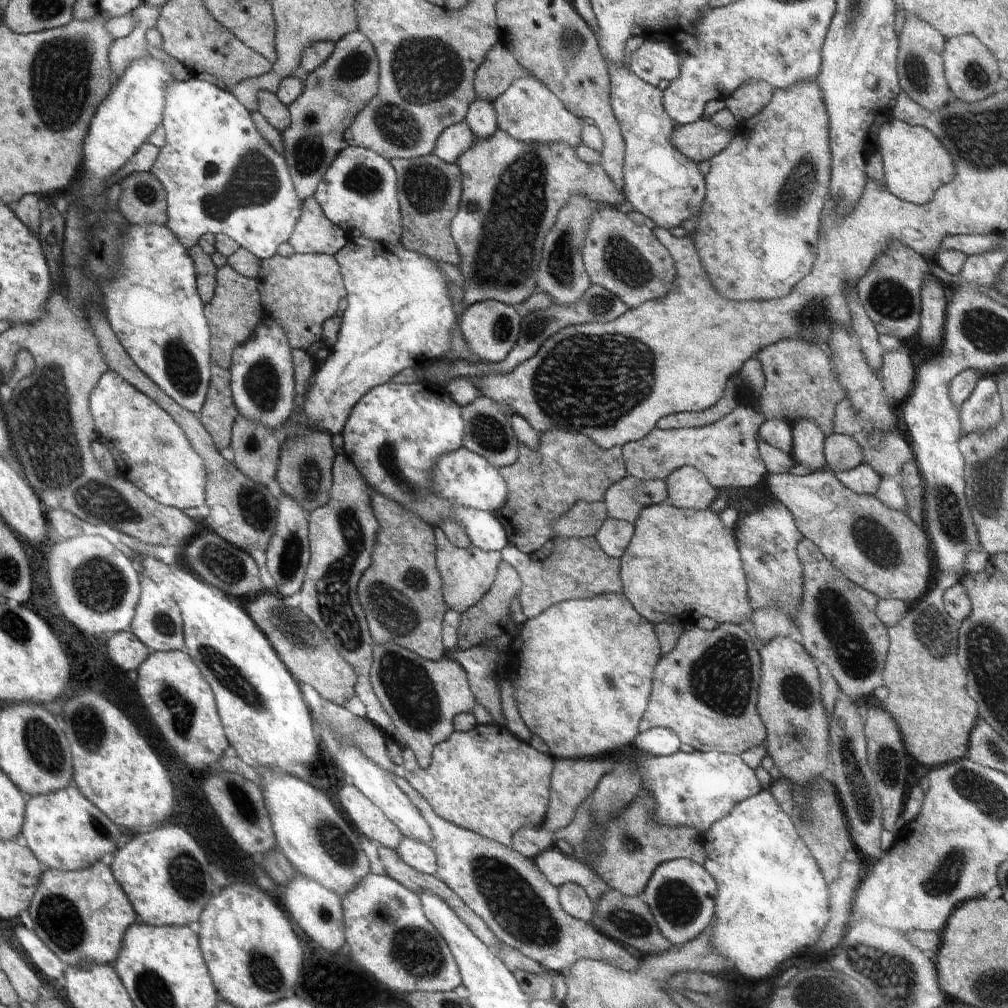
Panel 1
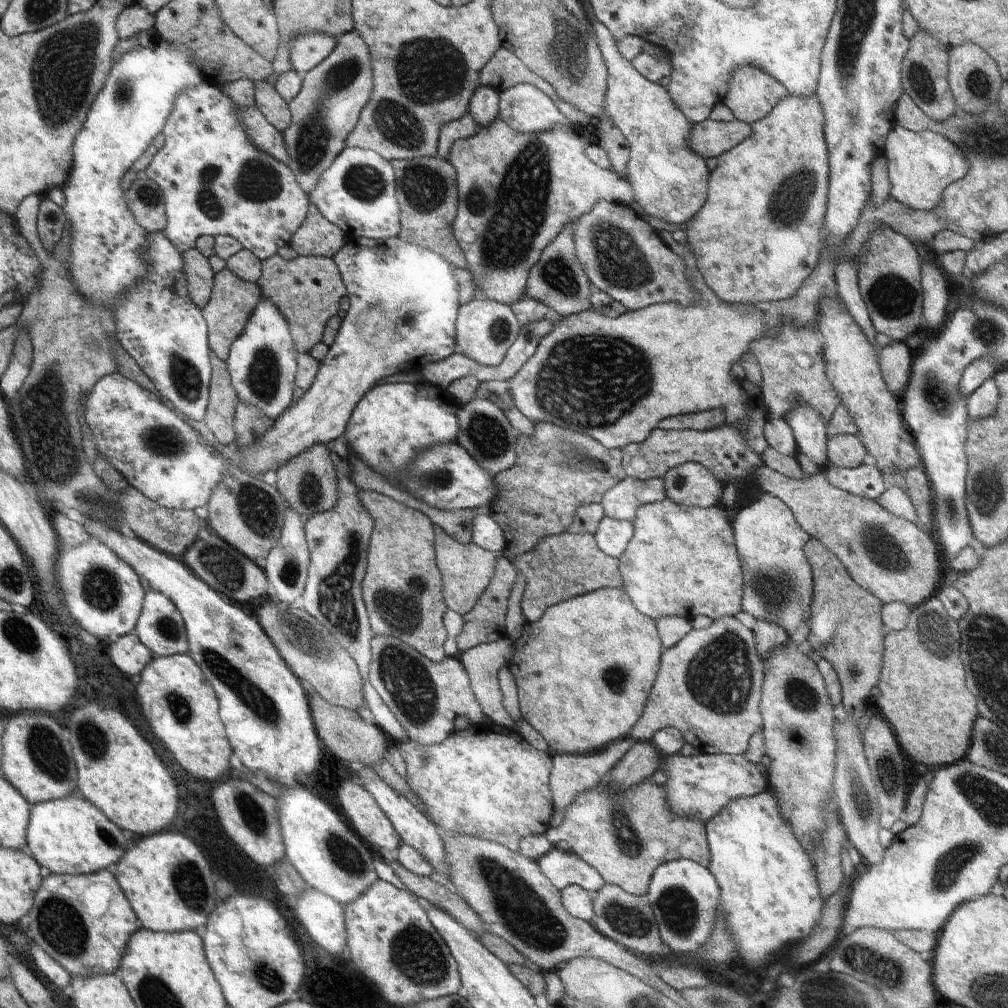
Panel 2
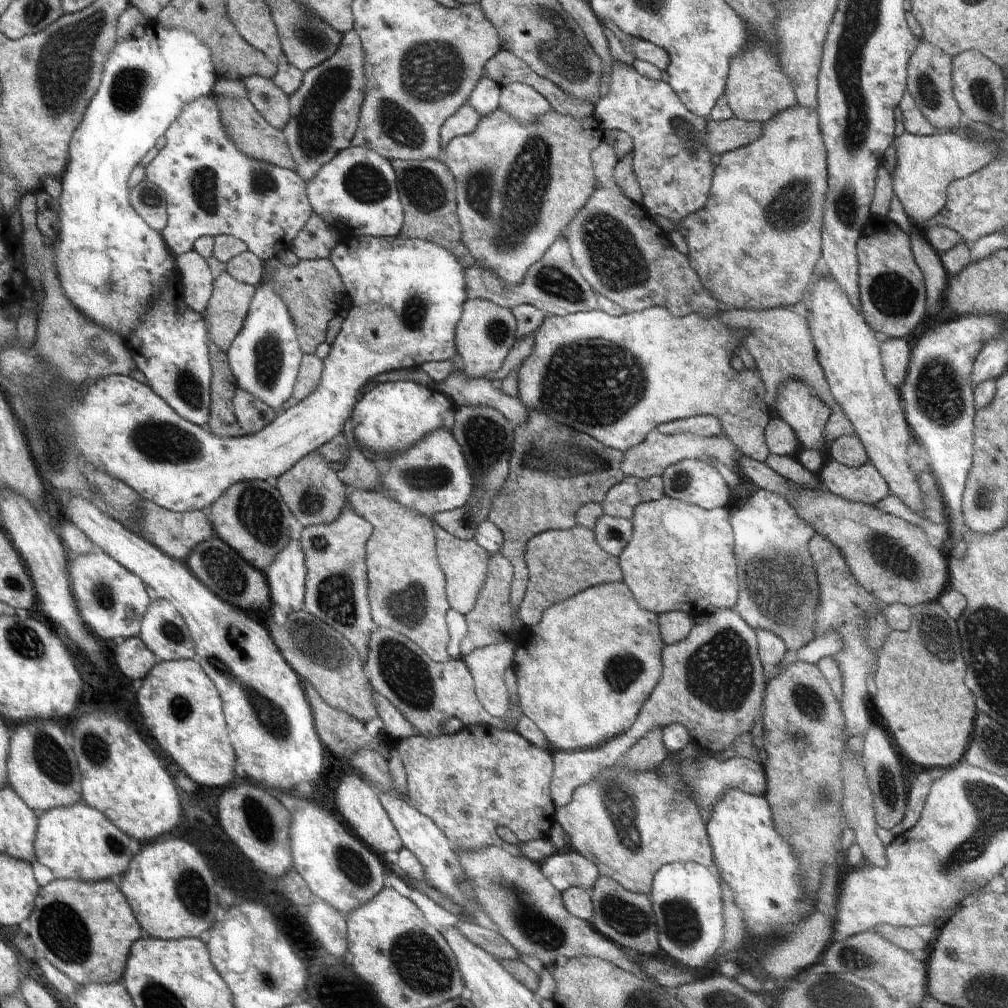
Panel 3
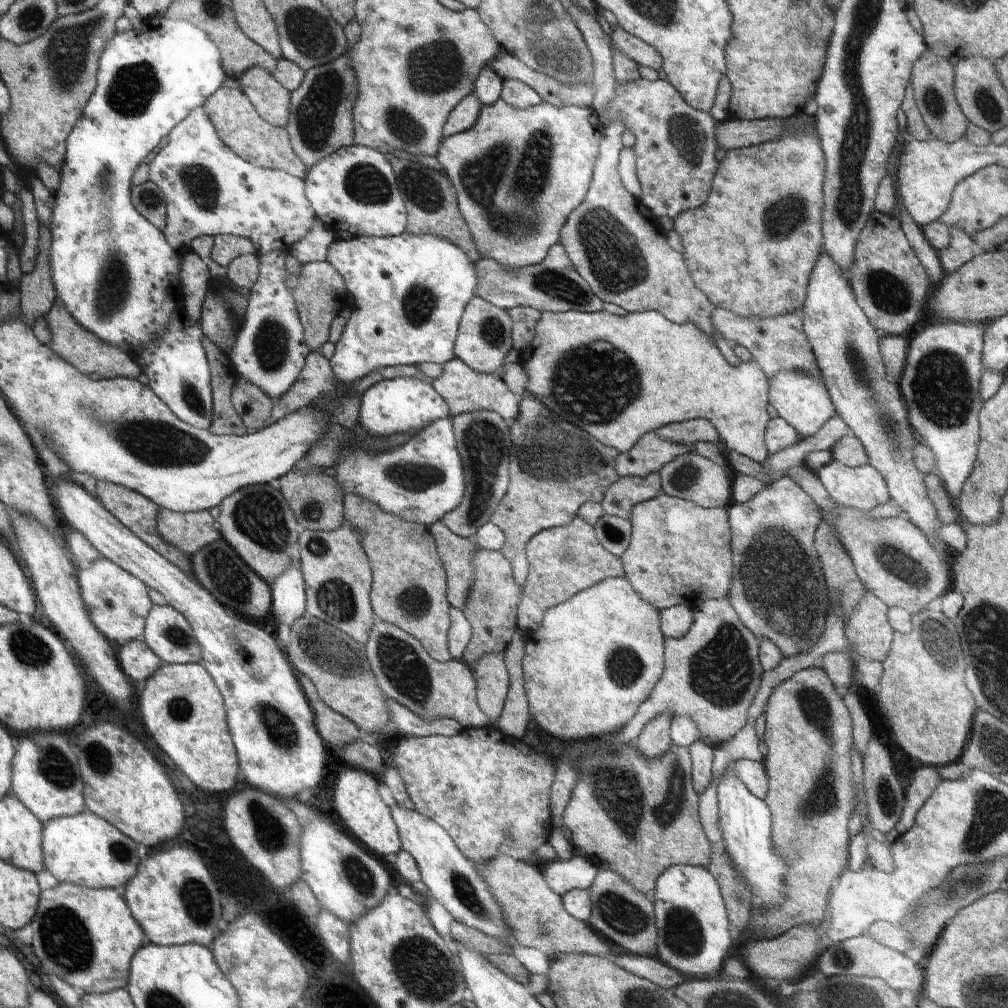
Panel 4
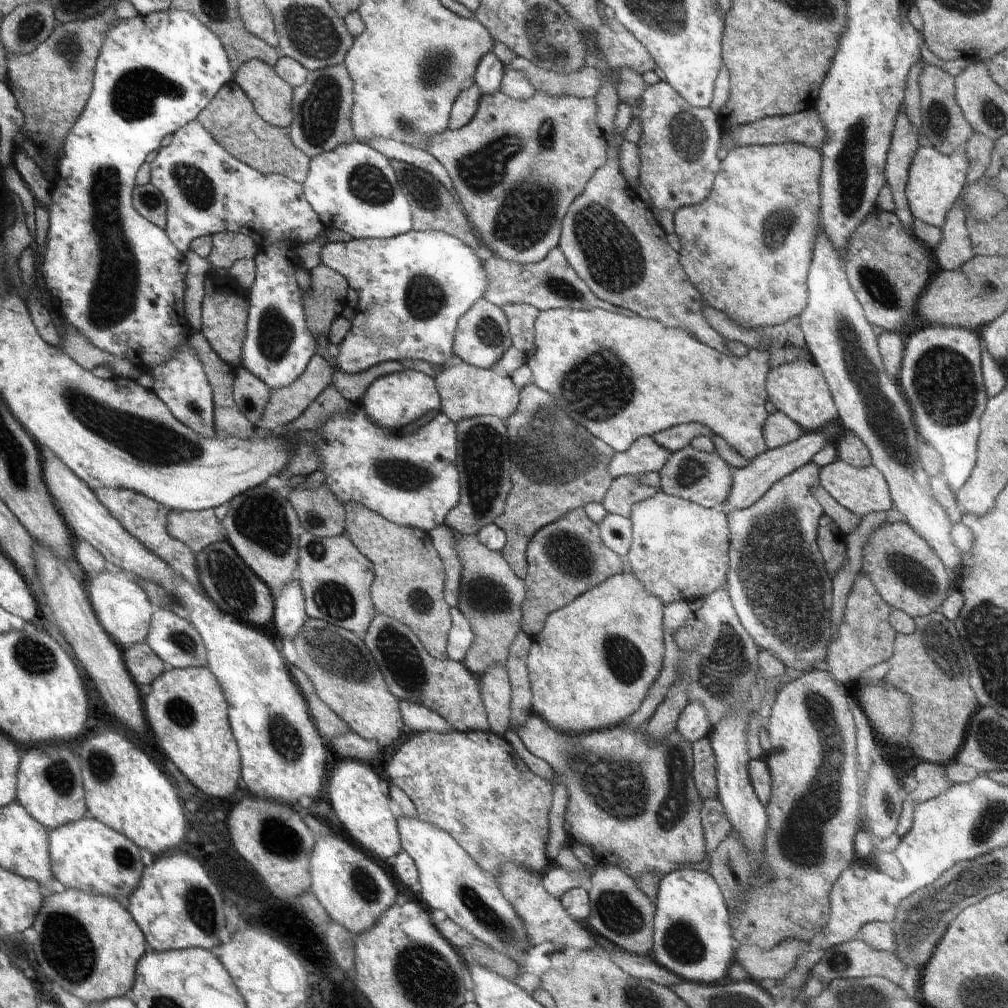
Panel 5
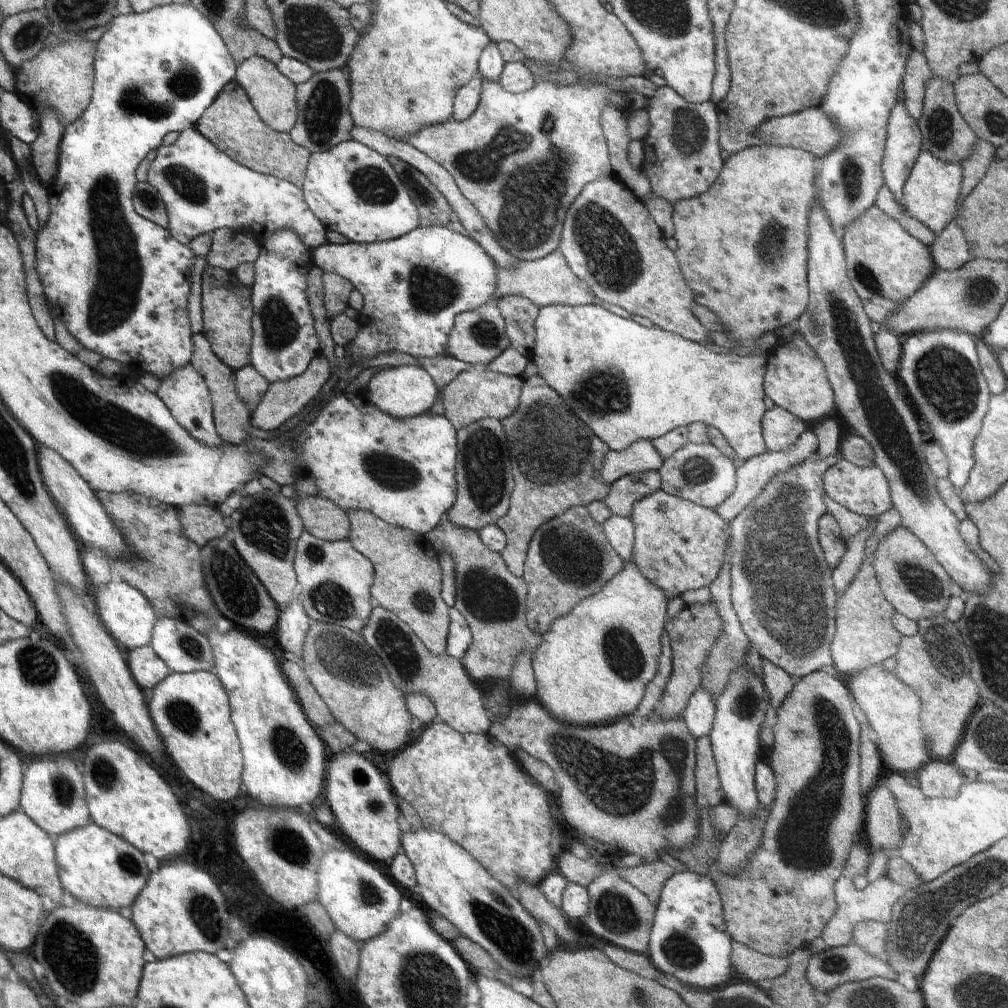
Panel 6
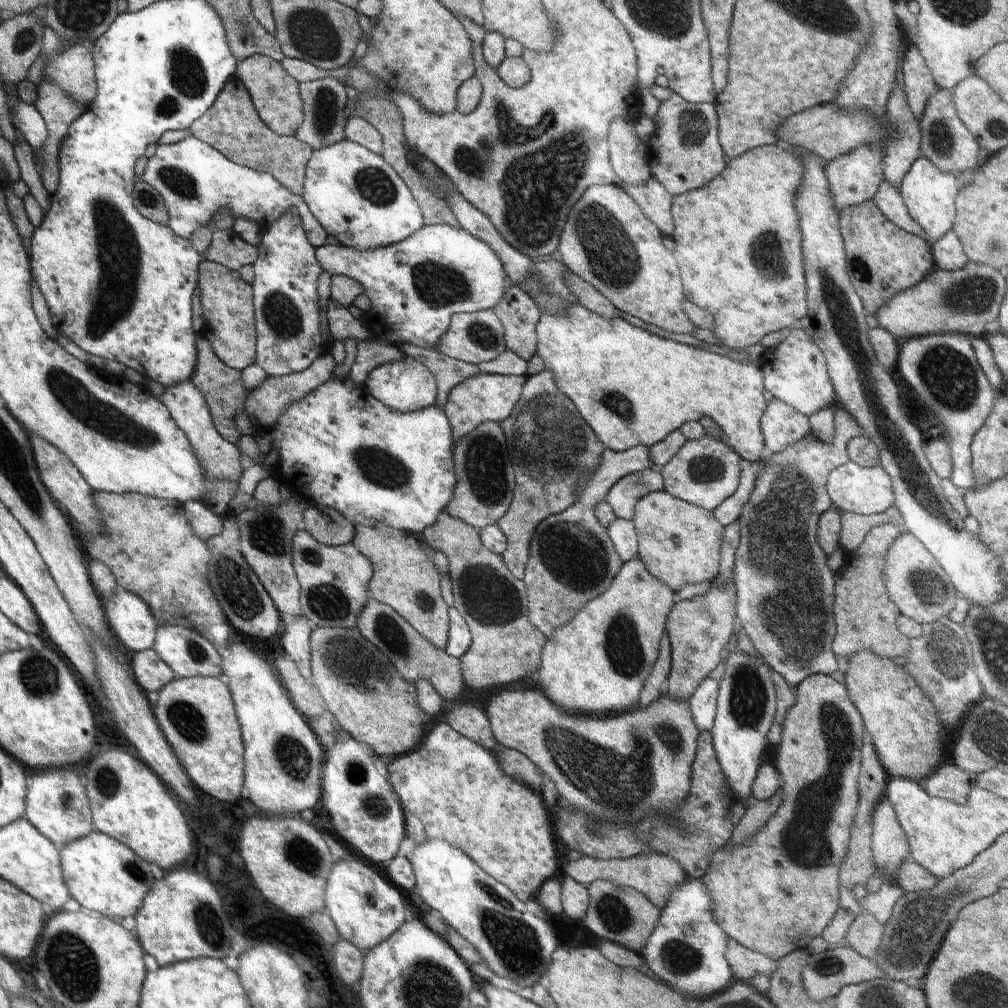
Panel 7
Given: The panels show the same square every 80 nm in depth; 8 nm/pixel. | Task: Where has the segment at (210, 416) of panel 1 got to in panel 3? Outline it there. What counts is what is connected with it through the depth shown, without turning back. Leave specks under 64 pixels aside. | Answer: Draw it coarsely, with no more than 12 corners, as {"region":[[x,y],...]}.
{"region":[[207,342],[212,365],[207,426],[244,434],[233,409],[237,382],[226,351]]}

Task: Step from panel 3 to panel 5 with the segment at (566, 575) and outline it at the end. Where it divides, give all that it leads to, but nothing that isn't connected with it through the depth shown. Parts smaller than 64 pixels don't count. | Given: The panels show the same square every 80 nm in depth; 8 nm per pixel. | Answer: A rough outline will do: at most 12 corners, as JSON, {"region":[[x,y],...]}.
{"region":[[582,507],[538,529],[525,549],[521,630],[625,561]]}

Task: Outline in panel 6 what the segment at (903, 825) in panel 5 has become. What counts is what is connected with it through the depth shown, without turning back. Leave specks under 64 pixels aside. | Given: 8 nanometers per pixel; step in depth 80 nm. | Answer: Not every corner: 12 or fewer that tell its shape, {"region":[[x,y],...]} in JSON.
{"region":[[947,760],[927,762],[917,773],[927,797],[957,797],[965,783]]}

